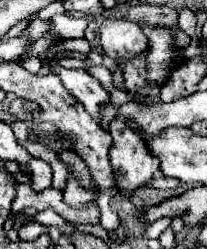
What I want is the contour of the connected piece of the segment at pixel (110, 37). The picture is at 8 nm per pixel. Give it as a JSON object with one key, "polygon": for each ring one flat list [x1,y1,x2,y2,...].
{"polygon":[[116,19,114,25,102,25,98,29,98,41,104,55,112,57,116,67,122,59,132,59,148,49,148,39,136,23]]}

